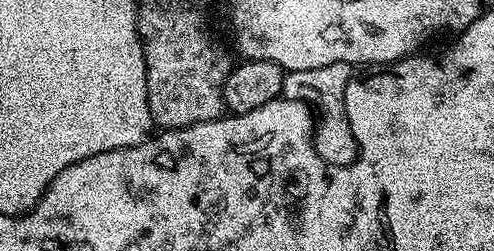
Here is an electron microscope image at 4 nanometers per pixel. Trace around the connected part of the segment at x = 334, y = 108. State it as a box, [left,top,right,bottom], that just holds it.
[282,61,358,165]

